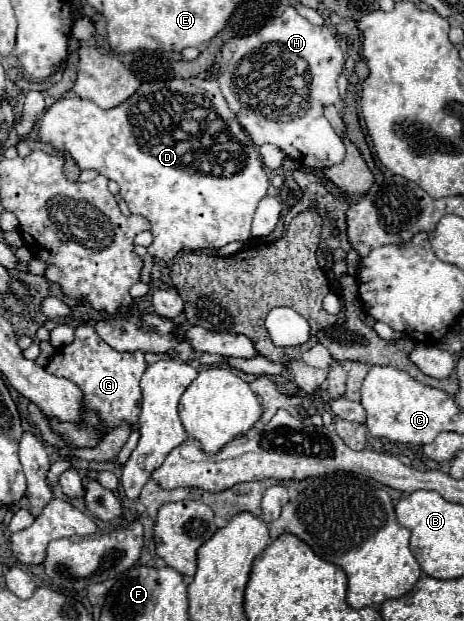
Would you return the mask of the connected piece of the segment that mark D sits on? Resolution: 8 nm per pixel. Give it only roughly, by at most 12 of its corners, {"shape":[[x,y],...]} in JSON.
{"shape":[[218,81],[66,97],[40,141],[120,185],[148,253],[252,237],[270,179]]}

